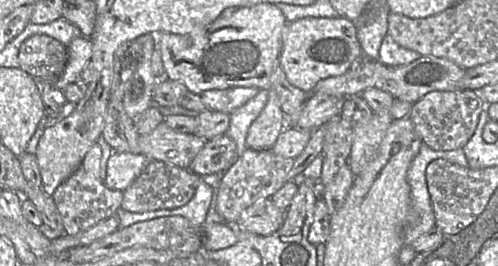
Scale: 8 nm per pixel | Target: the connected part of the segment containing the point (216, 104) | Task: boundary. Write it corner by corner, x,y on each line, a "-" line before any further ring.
236,86
225,89
210,89
199,95
208,109
231,113
256,96
258,91
259,89
255,87

